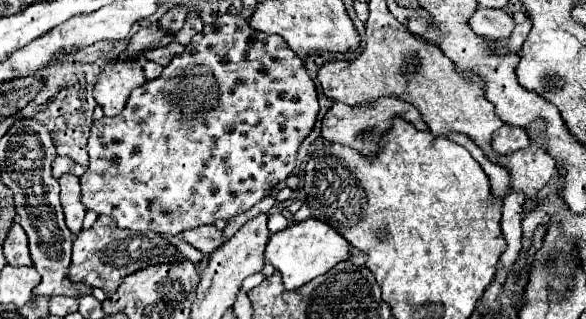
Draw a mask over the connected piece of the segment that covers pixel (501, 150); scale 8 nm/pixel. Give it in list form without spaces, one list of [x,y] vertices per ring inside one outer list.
[[[504,124],[492,136],[492,148],[498,154],[512,154],[516,150],[526,150],[530,146],[530,138],[522,128],[514,128]]]

